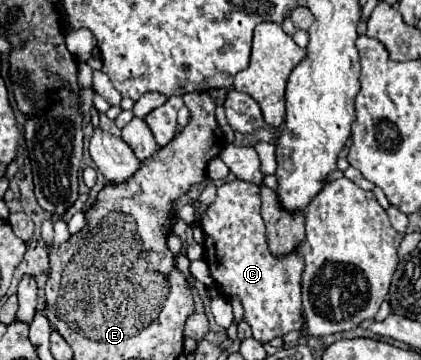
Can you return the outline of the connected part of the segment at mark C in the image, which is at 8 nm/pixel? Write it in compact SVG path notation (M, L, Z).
M242 179L222 183L218 187L216 199L202 213L200 219L204 231L204 247L208 251L208 241L216 251L216 263L208 261L210 275L220 287L220 293L228 299L238 297L244 307L244 321L252 327L254 339L268 343L274 337L284 337L286 333L302 327L302 271L304 259L296 253L288 257L272 257L268 253L266 229L260 217L260 187Z

